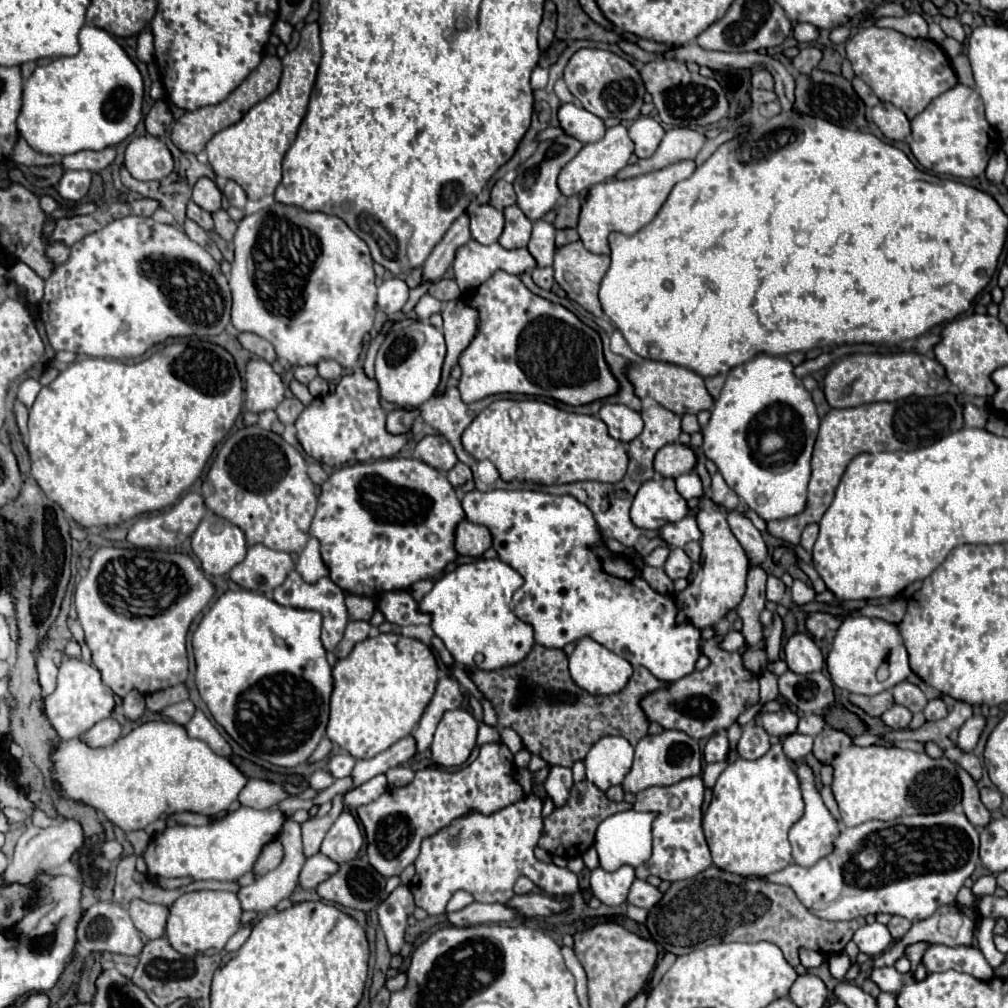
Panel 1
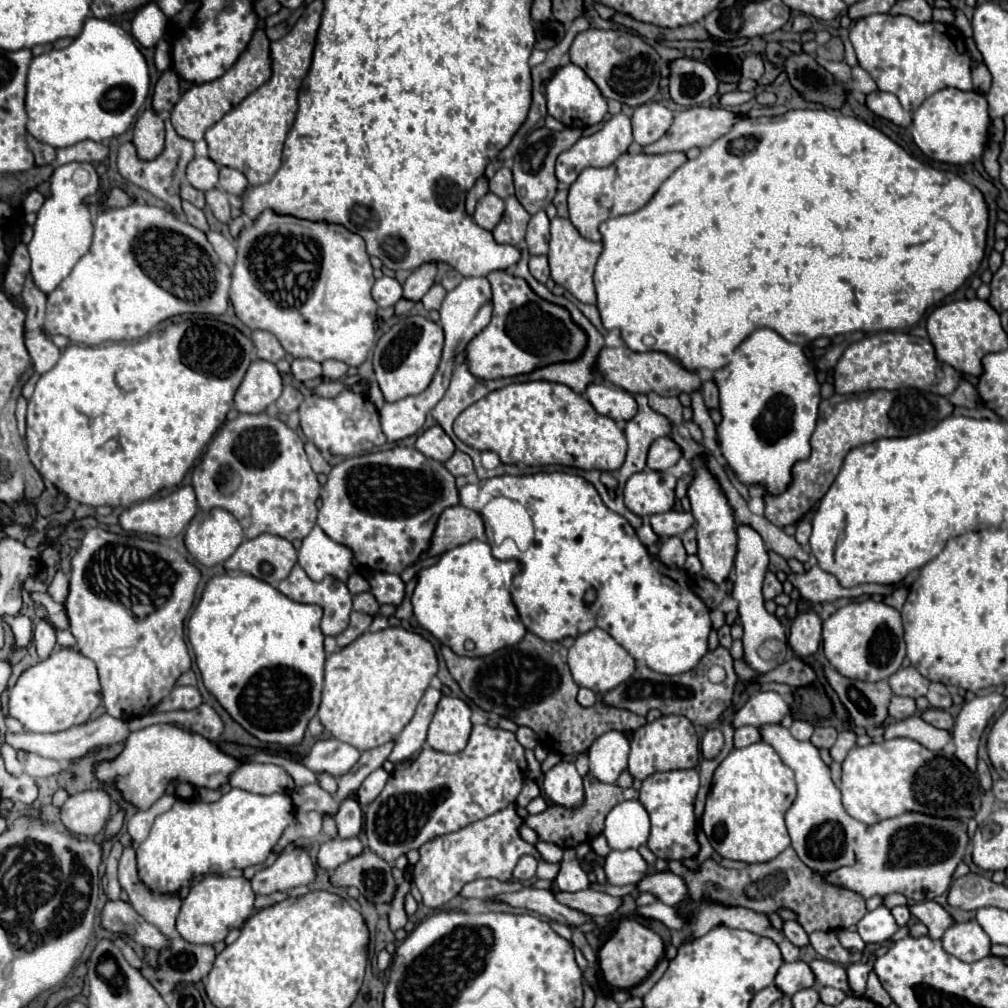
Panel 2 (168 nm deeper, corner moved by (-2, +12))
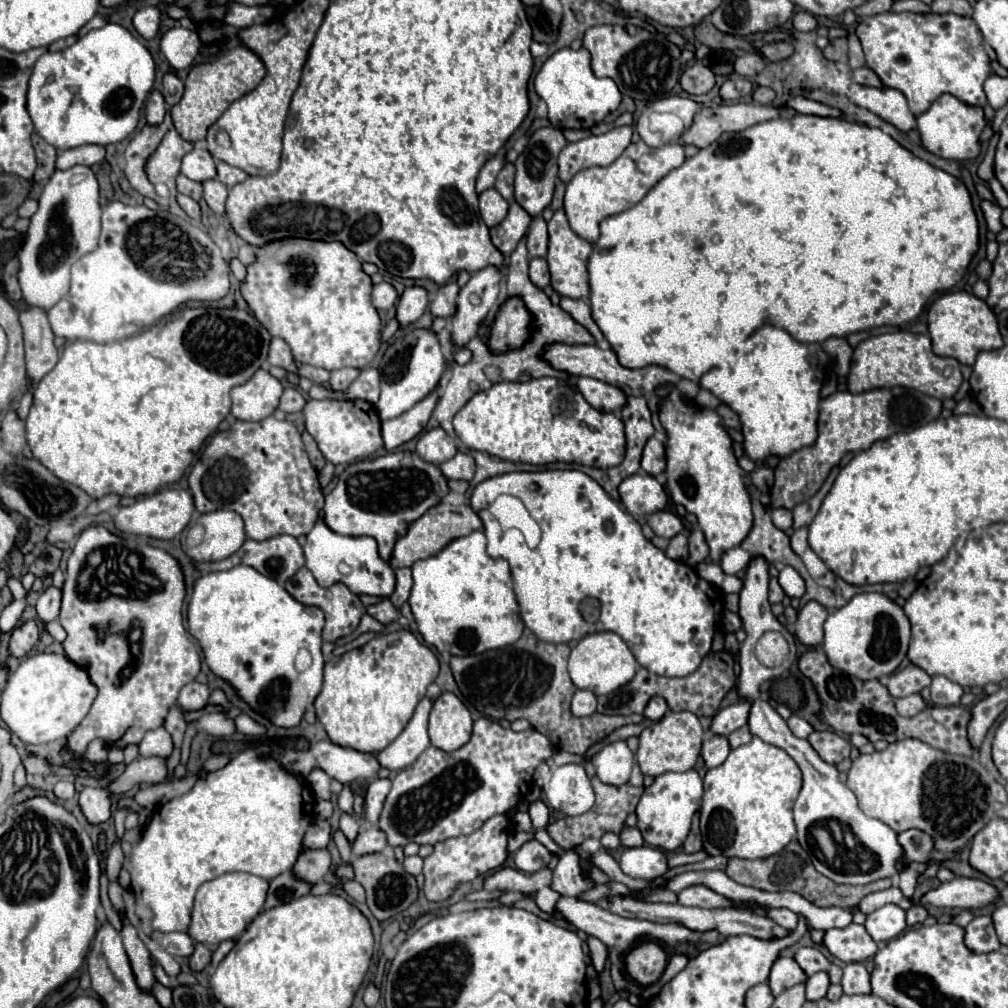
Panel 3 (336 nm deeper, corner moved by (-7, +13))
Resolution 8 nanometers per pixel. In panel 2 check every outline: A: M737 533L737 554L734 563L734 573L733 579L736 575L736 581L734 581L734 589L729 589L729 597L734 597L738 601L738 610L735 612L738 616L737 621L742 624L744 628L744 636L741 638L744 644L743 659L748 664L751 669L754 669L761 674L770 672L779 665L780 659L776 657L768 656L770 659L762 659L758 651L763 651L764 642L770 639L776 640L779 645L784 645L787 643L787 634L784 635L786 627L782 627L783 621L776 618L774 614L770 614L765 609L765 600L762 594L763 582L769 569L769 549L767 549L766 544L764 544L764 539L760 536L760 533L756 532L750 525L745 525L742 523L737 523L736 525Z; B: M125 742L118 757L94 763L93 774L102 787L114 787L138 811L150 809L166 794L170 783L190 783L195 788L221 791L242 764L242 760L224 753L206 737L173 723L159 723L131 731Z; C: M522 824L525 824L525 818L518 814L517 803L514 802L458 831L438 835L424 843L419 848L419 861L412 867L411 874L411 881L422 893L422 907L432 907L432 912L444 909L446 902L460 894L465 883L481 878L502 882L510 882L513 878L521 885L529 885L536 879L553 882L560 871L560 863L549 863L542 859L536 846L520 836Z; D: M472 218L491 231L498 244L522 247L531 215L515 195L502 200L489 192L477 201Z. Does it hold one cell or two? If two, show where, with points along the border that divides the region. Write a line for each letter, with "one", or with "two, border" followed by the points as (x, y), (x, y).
A: one
B: one
C: two, border (513, 877), (517, 861), (527, 854), (537, 862), (536, 878)
D: two, border (505, 200), (503, 214), (492, 231)

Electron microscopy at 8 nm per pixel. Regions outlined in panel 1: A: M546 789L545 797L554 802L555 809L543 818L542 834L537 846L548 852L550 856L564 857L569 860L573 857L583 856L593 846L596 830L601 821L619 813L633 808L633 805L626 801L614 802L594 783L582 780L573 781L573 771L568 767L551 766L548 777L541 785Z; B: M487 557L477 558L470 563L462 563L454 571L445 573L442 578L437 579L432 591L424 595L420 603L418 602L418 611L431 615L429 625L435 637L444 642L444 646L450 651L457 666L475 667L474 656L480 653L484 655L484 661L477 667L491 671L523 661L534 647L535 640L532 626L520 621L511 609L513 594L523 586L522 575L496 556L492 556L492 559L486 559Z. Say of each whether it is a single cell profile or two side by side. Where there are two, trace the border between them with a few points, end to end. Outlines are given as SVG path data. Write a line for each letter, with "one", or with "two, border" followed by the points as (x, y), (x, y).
A: two, border (575, 782), (571, 786), (564, 804), (555, 808)
B: one

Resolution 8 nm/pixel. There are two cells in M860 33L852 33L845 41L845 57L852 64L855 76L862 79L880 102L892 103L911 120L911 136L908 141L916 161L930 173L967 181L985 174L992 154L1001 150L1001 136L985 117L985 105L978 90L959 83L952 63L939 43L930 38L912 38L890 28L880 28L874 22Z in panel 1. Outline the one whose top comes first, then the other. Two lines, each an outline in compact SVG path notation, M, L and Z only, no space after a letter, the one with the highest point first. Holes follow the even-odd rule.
M874 22L860 33L852 33L845 41L845 57L852 64L855 76L862 79L880 102L892 103L909 120L922 113L935 97L958 85L952 63L939 43L930 38L912 38L890 28L880 28Z
M958 83L932 100L911 120L908 141L916 161L930 173L967 181L985 174L992 154L1001 150L1001 136L985 117L985 105L978 90Z

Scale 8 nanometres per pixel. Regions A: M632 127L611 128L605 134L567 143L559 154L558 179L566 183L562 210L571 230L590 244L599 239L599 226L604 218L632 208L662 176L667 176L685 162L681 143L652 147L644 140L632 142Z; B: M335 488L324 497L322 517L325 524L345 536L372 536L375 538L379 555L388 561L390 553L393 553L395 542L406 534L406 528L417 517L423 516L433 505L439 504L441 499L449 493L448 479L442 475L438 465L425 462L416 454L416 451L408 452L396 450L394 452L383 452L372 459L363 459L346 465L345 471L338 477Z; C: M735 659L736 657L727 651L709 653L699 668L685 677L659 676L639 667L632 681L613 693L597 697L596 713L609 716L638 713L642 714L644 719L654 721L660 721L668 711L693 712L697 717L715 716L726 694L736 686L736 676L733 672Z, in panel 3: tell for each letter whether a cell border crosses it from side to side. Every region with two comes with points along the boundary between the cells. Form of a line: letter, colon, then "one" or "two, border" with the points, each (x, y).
A: two, border (632, 142), (611, 163), (604, 166), (584, 167), (566, 183)
B: one
C: two, border (670, 710), (666, 701), (660, 695), (654, 695), (646, 703), (642, 713)

